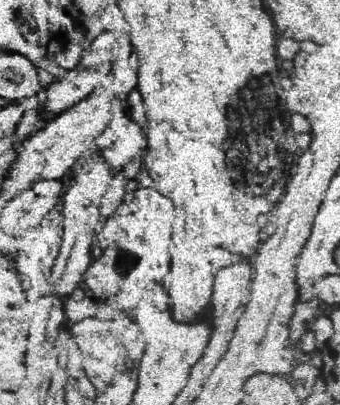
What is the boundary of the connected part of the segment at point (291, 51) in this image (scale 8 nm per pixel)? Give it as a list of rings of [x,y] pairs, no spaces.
[[[283,36],[283,38],[279,40],[277,52],[279,52],[279,56],[281,56],[283,60],[295,60],[295,56],[297,56],[297,52],[299,52],[299,44],[297,44],[295,40],[289,40],[289,38]]]

